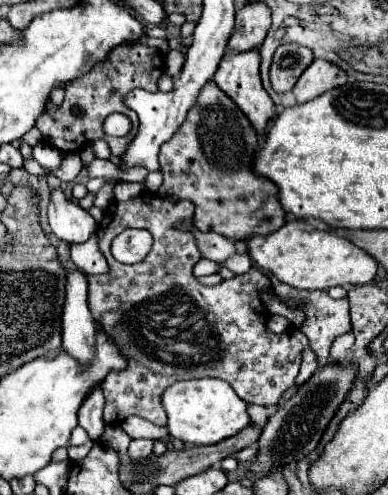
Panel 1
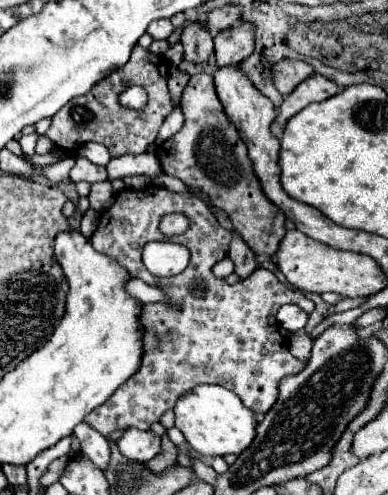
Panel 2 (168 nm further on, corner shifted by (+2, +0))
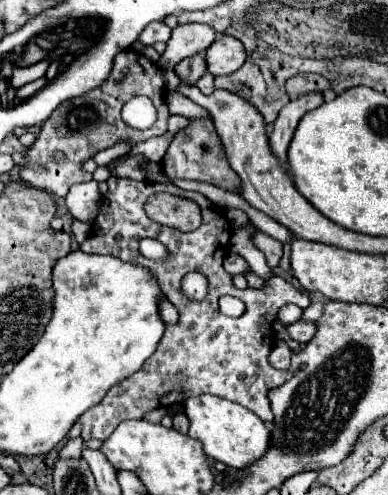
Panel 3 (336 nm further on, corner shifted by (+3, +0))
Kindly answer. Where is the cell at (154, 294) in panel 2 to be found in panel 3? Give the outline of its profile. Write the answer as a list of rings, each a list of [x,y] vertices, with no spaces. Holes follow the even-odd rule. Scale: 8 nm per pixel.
[[[164,298],[164,304],[160,304],[160,316],[164,318],[166,324],[176,324],[178,322],[178,310],[166,298]]]

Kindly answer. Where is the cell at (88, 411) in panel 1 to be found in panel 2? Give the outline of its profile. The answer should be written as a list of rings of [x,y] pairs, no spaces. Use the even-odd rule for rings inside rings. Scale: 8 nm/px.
[[[81,422],[79,426],[75,426],[75,432],[73,432],[79,442],[81,442],[81,452],[87,454],[101,470],[107,466],[109,462],[109,442],[103,434],[99,434],[95,428],[91,428],[89,424]]]

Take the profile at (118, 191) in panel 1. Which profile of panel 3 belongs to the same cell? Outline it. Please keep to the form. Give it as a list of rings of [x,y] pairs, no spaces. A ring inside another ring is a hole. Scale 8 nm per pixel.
[[[170,132],[156,136],[156,138],[148,138],[148,142],[140,142],[136,148],[132,148],[128,156],[144,154],[150,162],[162,162],[162,156],[166,154],[172,138],[174,138],[174,134],[170,134]]]

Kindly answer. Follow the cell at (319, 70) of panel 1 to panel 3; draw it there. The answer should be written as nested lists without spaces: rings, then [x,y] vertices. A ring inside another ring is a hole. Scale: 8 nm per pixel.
[[[308,94],[304,98],[296,98],[290,104],[284,106],[284,110],[280,110],[276,122],[274,122],[274,130],[270,134],[270,150],[272,154],[286,166],[286,152],[288,152],[288,144],[294,136],[294,130],[298,126],[298,122],[302,120],[302,116],[314,108],[318,108],[322,104],[322,94]]]

